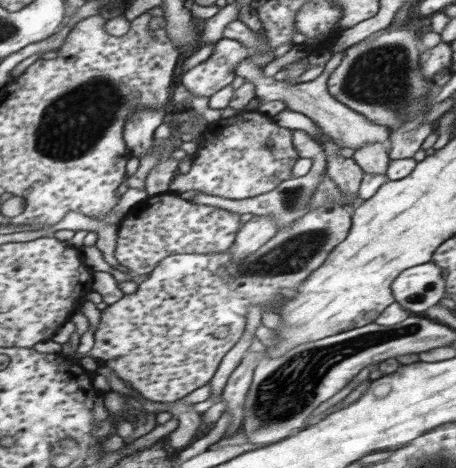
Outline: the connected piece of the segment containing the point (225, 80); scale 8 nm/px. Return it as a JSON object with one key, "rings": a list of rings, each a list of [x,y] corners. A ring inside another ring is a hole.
{"rings":[[[220,38],[214,43],[210,56],[178,76],[178,82],[196,98],[207,98],[234,80],[234,66],[247,58],[248,47],[242,43]]]}

